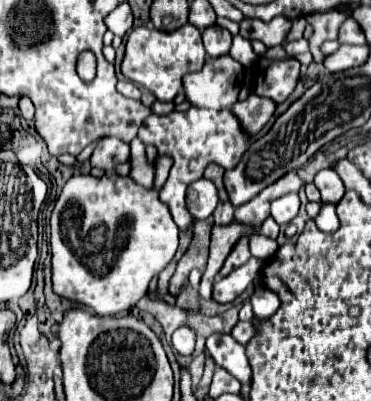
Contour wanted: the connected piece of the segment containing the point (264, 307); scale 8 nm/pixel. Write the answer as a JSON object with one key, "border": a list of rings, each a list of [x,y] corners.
{"border":[[[258,287],[250,299],[252,303],[252,311],[254,311],[254,319],[262,321],[262,319],[270,319],[280,305],[280,299],[276,297],[276,293],[272,293],[266,287]]]}

